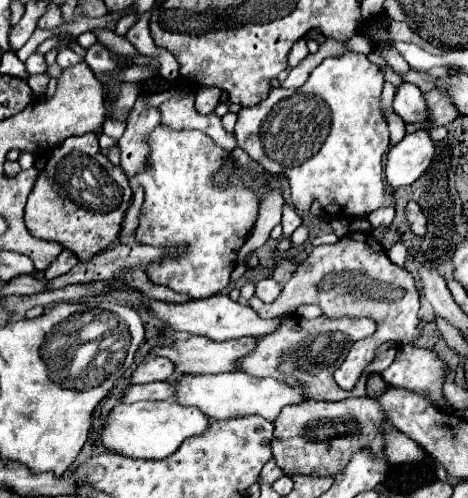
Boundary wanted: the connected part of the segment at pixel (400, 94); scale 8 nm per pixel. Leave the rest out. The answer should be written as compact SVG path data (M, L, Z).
M404 82L394 96L394 112L406 124L426 124L428 108L424 108L424 96L418 86Z

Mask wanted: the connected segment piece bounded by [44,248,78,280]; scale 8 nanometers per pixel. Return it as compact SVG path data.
M64 248L62 252L60 252L60 256L46 268L46 272L44 272L44 276L46 276L46 280L50 280L50 278L58 278L58 276L62 276L62 274L66 274L72 266L76 266L76 254L74 252L68 252L68 248Z

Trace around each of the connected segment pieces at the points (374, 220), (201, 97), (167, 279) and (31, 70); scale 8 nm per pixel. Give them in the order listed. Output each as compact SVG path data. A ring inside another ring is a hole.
M384 206L384 208L378 208L376 212L372 212L368 216L372 228L386 228L392 220L394 220L394 208L392 206Z
M214 86L198 88L198 92L196 92L196 110L200 114L214 112L214 108L218 104L218 98L220 98L220 90L218 88L214 88Z
M160 124L158 128L154 128L148 134L148 146L150 146L150 154L148 154L144 172L138 172L134 176L134 184L140 184L146 194L140 226L136 232L136 242L150 244L150 246L188 244L188 252L180 260L172 258L162 264L148 266L146 274L154 284L164 284L164 286L172 288L174 292L186 292L192 298L208 298L212 294L218 294L228 286L230 274L236 268L238 250L244 244L248 232L252 230L252 226L256 222L258 198L252 190L244 188L240 180L230 182L226 188L212 186L210 176L222 166L220 162L226 152L222 148L218 148L200 130L172 132L172 128L164 128L164 124Z
M32 54L24 64L26 64L28 74L44 74L44 72L46 72L44 56L40 56L40 54Z

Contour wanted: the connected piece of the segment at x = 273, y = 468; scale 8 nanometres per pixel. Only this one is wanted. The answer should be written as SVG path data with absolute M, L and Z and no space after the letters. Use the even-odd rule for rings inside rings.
M270 460L270 462L262 468L262 472L260 472L262 482L276 482L280 476L282 476L282 470L274 464L274 460Z

